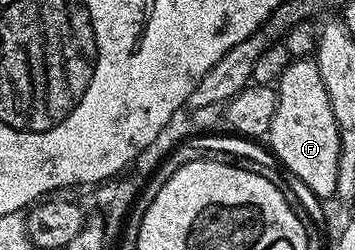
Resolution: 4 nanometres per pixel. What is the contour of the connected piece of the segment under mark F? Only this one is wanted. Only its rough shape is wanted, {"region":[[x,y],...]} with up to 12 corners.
{"region":[[314,58],[277,82],[269,150],[327,201],[339,133]]}

